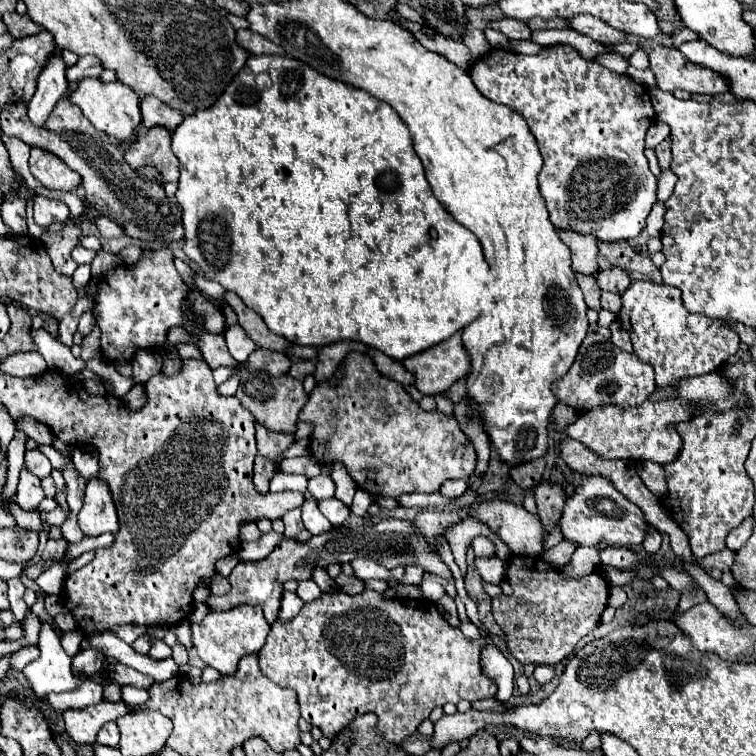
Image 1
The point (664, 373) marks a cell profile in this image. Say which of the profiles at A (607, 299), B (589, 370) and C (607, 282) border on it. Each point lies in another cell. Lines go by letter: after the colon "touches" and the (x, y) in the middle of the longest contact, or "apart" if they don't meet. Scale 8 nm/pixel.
A: touches (621, 304)
B: touches (650, 365)
C: touches (627, 287)

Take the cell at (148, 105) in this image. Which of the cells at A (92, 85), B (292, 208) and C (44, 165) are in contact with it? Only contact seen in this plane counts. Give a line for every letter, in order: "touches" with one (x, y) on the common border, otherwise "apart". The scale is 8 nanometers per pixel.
A: touches (141, 111)
B: touches (178, 124)
C: apart

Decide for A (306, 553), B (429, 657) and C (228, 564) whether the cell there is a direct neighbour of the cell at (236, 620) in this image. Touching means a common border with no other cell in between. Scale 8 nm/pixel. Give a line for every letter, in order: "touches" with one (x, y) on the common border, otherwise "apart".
A: touches (231, 607)
B: touches (265, 640)
C: apart

